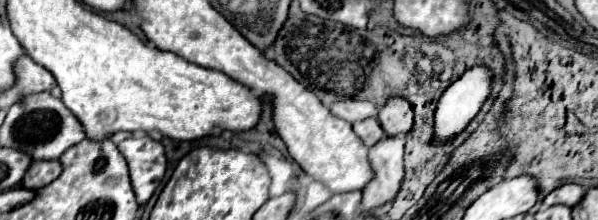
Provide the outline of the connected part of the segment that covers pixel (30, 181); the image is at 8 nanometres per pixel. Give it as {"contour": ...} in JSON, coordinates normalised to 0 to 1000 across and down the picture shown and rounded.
{"contour":[[[79,727],[79,736],[55,736],[38,800],[35,845],[45,864],[65,864],[79,836],[85,836],[102,791],[99,727]]]}

